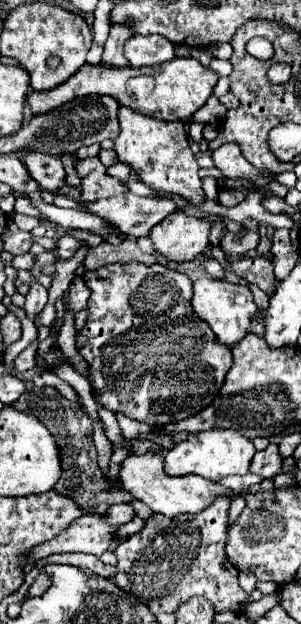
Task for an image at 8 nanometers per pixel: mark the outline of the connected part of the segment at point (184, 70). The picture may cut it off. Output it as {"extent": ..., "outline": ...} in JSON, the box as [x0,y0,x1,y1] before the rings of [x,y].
{"extent":[26,57,218,121],"outline":[[[174,57],[172,61],[166,61],[156,67],[106,67],[106,63],[90,65],[84,63],[66,83],[58,85],[54,91],[28,91],[26,101],[34,115],[52,111],[60,107],[66,101],[72,101],[76,97],[84,95],[110,95],[120,105],[130,107],[142,115],[152,115],[154,119],[164,121],[186,121],[190,119],[212,95],[214,87],[218,83],[218,75],[202,67],[192,57]]]}

